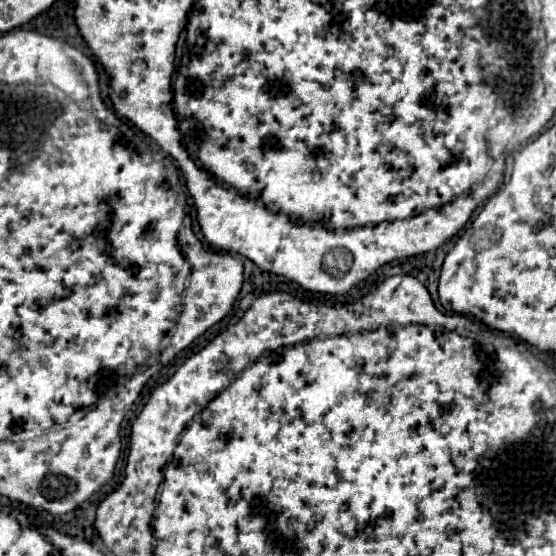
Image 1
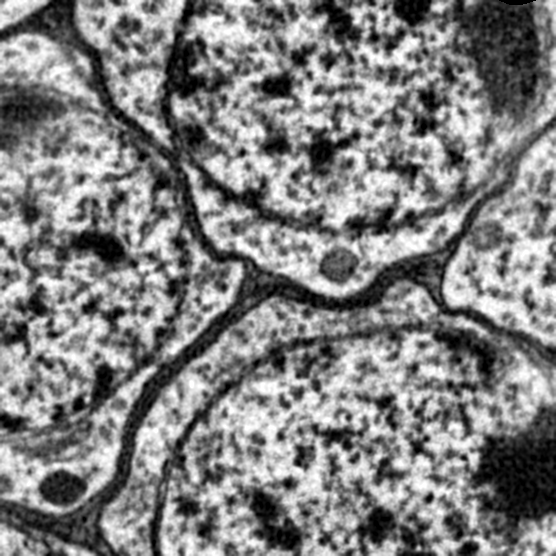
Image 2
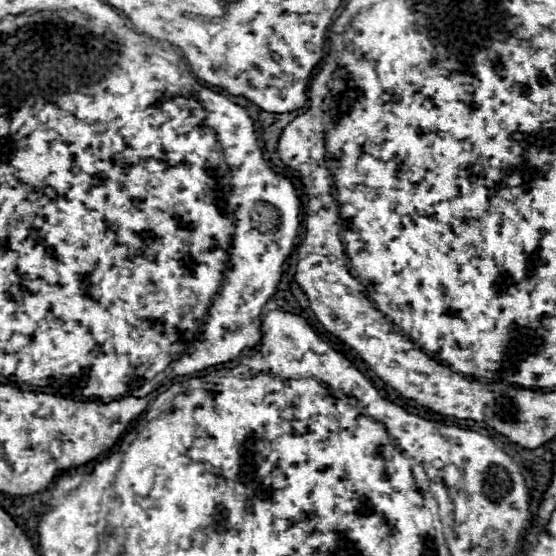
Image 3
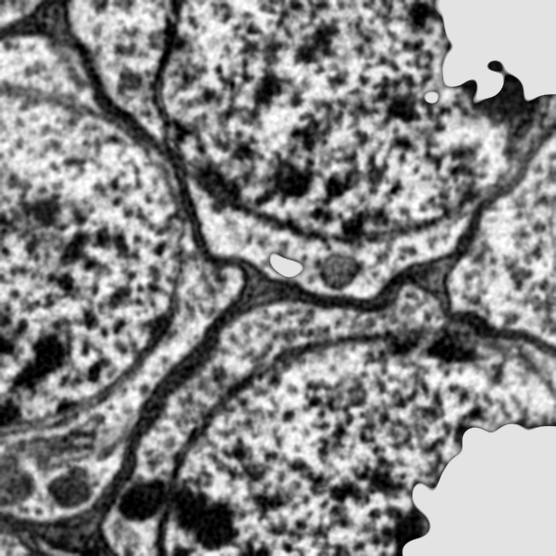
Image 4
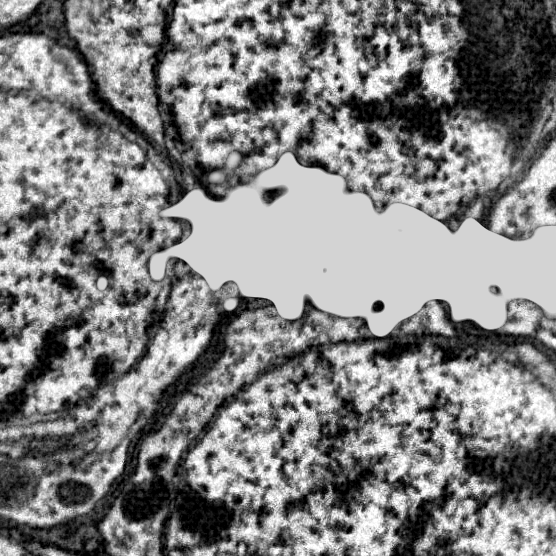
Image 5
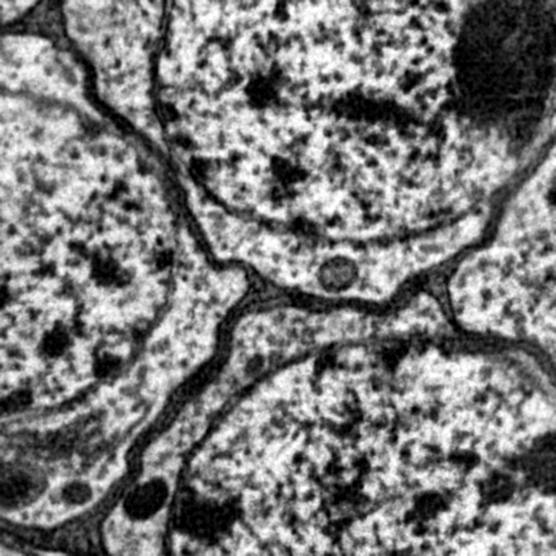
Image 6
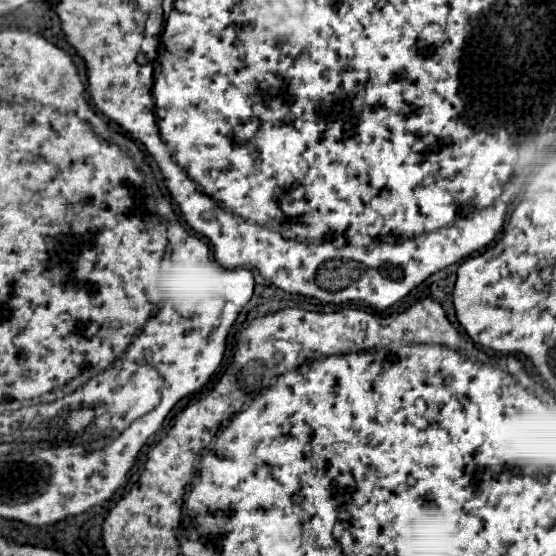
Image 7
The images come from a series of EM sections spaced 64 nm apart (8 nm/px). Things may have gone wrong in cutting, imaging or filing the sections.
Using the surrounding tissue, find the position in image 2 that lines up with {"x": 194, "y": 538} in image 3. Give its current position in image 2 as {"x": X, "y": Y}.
{"x": 21, "y": 186}

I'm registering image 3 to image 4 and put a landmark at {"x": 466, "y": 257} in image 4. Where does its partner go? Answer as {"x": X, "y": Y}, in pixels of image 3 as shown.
{"x": 251, "y": 91}

